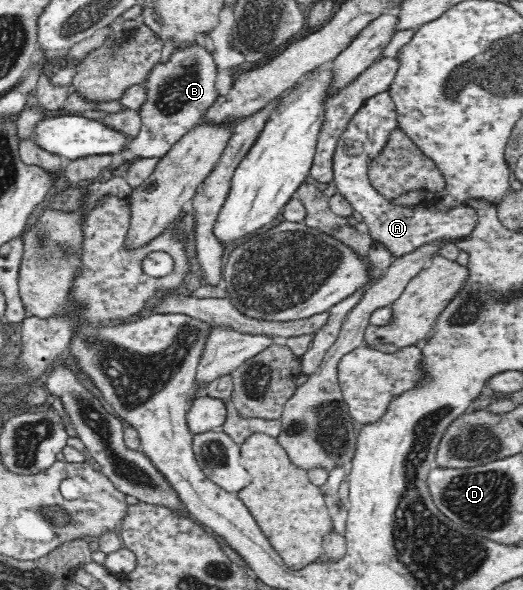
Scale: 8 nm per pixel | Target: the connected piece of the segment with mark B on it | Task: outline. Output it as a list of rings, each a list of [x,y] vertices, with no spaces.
[[[181,42],[166,61],[160,61],[149,70],[141,87],[145,89],[145,102],[139,108],[141,128],[126,148],[135,156],[153,158],[165,156],[171,147],[203,120],[206,110],[220,95],[216,89],[219,68],[211,51],[197,42]]]

